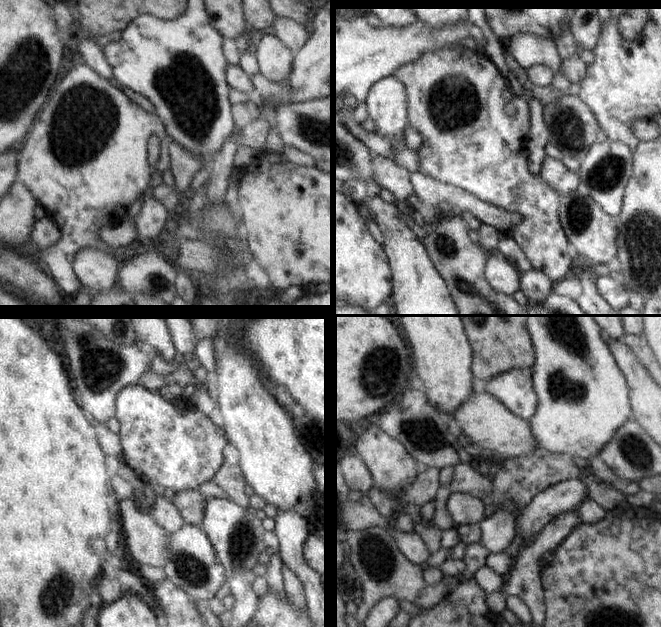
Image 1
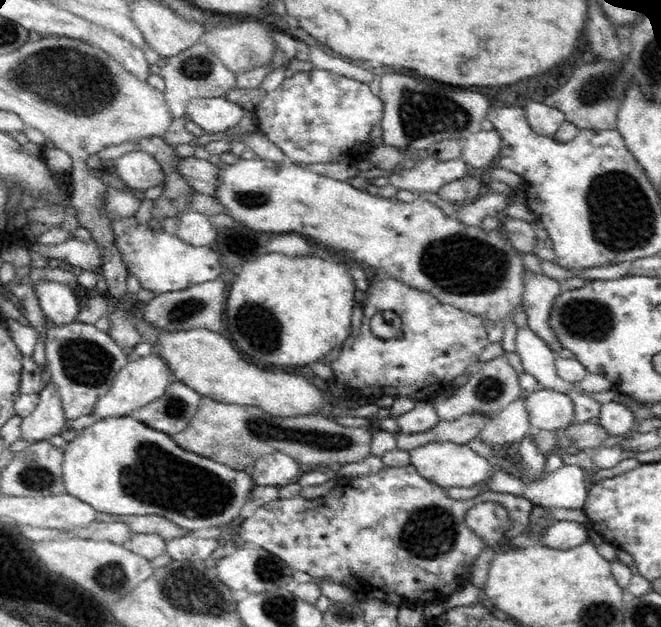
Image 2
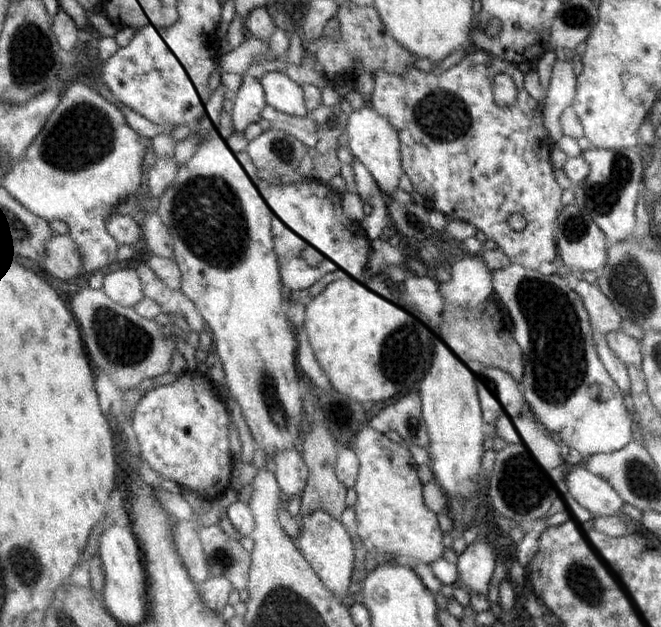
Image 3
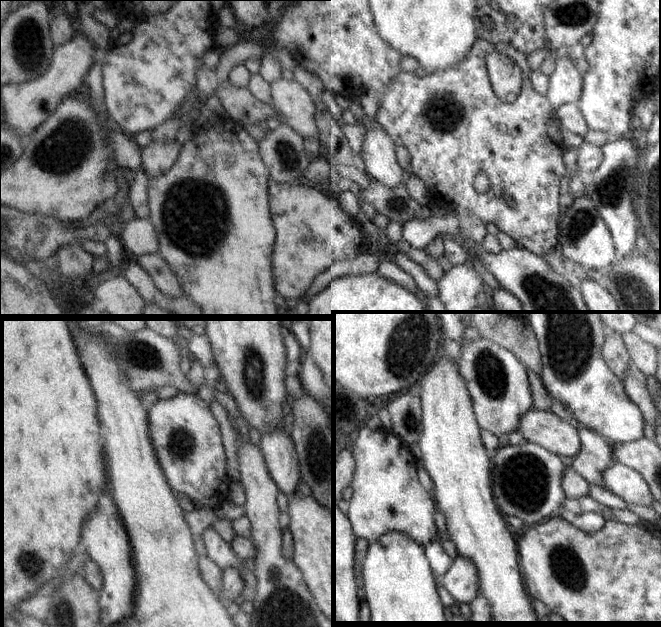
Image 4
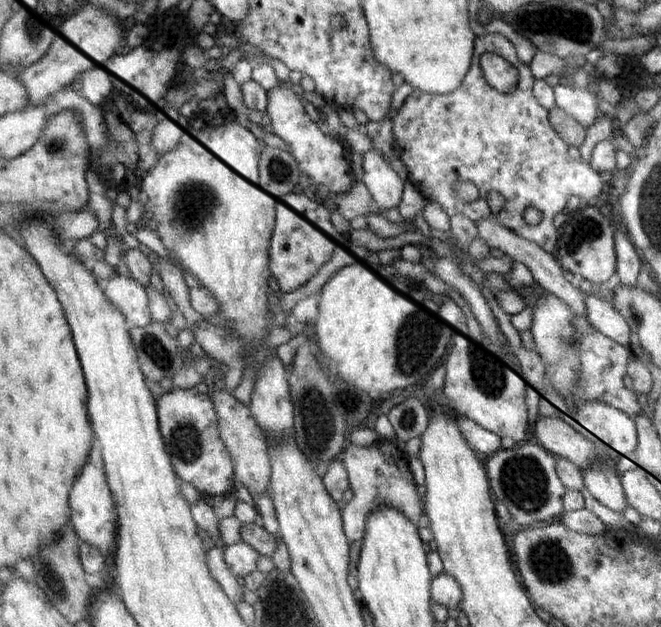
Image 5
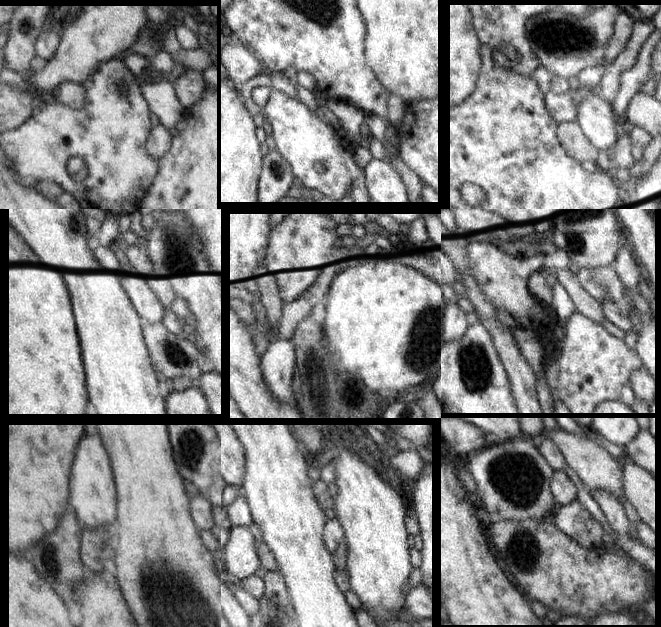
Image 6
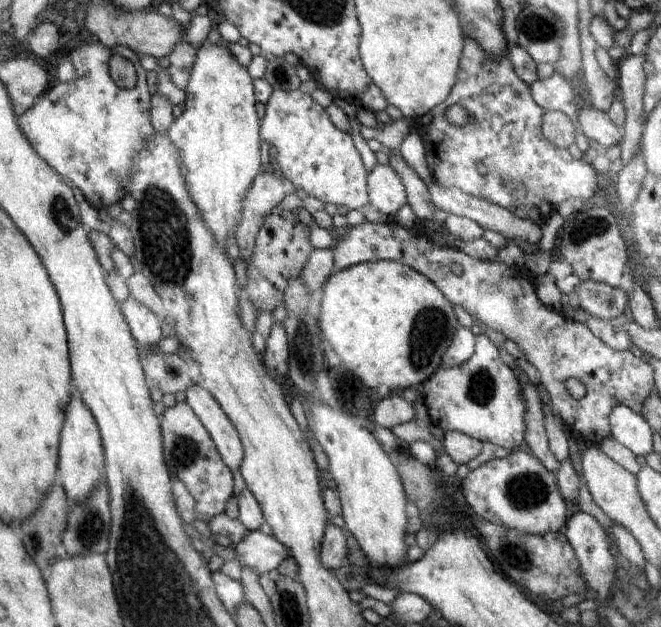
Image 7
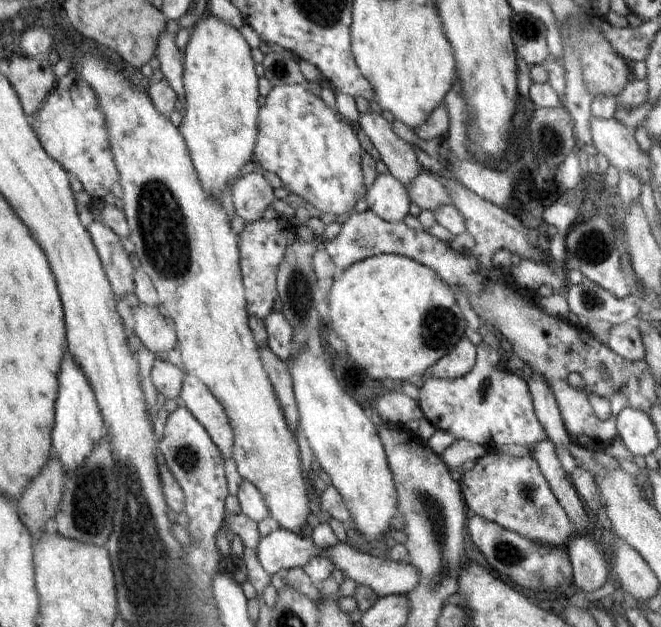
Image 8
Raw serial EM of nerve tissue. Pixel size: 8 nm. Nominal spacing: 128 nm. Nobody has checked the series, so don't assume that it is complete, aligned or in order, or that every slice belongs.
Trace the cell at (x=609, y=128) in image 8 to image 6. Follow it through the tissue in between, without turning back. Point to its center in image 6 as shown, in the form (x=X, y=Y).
(x=596, y=116)

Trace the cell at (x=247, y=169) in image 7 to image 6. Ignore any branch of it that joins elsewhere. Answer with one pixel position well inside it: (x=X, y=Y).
(x=208, y=185)

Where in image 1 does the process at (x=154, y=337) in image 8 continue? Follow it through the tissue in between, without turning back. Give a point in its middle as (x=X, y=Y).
(x=98, y=271)

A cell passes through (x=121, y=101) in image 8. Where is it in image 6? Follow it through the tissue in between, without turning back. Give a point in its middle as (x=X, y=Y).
(x=277, y=488)

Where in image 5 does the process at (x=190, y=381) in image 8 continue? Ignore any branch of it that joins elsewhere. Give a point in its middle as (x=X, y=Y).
(x=247, y=445)

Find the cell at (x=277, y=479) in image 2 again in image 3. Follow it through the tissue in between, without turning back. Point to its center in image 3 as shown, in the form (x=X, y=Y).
(x=471, y=285)

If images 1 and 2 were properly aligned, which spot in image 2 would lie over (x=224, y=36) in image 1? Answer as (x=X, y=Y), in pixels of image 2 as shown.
(x=610, y=385)

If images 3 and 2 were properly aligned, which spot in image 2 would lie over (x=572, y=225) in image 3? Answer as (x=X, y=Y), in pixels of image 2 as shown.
(x=262, y=569)

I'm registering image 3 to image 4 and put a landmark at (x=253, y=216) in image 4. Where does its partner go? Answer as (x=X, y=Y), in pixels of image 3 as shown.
(x=258, y=211)

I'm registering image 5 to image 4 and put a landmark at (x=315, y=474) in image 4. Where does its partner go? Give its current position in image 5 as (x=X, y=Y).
(x=315, y=462)

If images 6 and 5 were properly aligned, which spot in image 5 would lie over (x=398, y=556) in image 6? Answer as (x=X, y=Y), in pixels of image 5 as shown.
(x=410, y=553)

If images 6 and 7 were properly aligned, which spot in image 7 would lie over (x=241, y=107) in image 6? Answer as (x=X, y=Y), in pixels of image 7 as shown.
(x=243, y=104)

